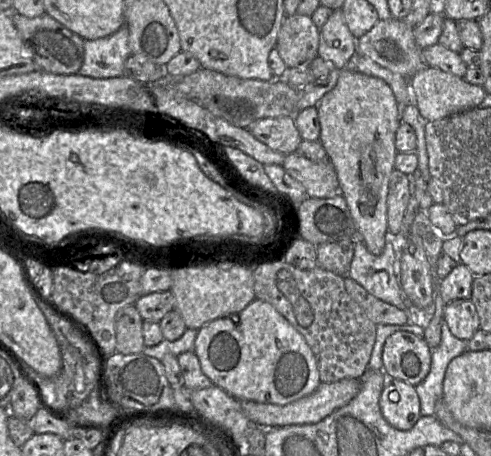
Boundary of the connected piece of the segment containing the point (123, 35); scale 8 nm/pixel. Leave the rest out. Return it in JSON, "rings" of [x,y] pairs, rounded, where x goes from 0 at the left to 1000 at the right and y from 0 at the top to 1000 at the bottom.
{"rings":[[[255,50],[224,79],[173,88],[171,134],[159,162],[189,171],[251,167],[255,138],[267,118],[263,61]]]}

